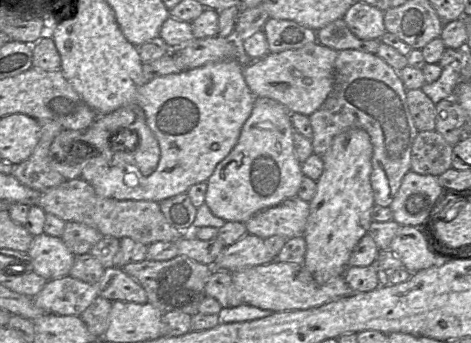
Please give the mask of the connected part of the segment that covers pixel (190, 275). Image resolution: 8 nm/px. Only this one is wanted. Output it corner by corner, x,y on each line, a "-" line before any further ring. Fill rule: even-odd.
181,255
165,261
144,259
143,261
129,263
122,269
143,287
147,295
147,302
162,313
178,311
191,316
198,313
198,306
206,297
205,284
214,270
212,266

